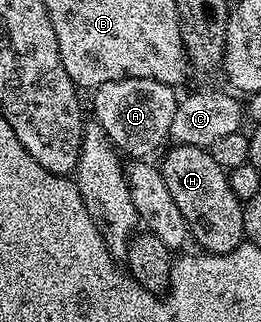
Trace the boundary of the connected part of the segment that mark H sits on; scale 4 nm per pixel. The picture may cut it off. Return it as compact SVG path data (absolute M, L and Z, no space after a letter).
M174 144L168 149L159 168L177 209L181 210L181 215L186 219L192 240L195 239L208 254L224 255L225 252L235 251L245 239L243 203L231 189L228 172L214 160L208 148Z

